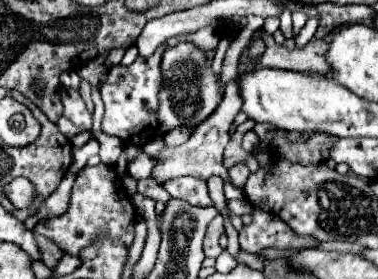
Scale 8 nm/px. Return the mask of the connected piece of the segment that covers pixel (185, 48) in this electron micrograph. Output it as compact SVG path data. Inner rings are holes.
M179 43L177 47L171 47L163 55L163 91L159 93L159 131L167 133L181 125L197 127L221 101L221 93L217 87L219 77L213 75L211 67L205 67L203 53L199 49L191 47L191 43Z

